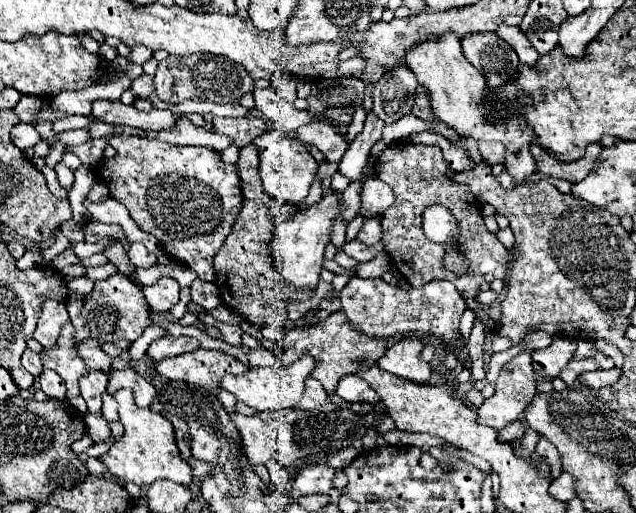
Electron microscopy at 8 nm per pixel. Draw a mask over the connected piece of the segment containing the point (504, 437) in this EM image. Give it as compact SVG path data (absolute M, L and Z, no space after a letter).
M514 421L510 425L506 425L504 429L498 431L498 441L504 441L504 443L514 443L514 441L520 441L524 437L524 423L522 421Z

